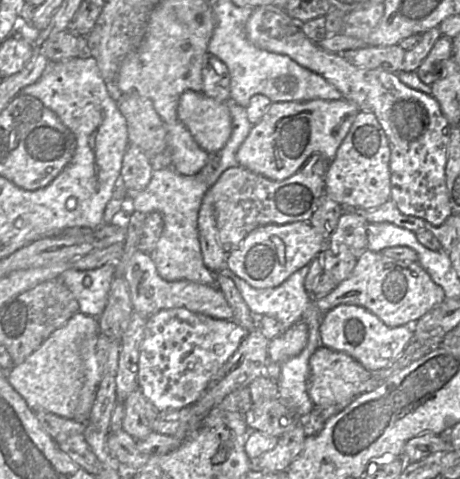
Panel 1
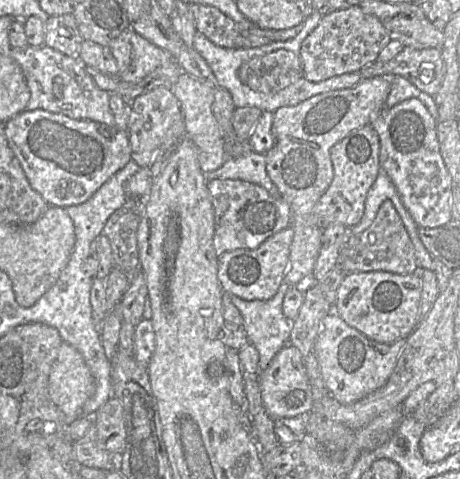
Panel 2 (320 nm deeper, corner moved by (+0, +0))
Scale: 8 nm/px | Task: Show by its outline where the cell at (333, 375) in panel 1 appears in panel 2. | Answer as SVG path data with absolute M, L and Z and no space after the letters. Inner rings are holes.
M288 344L281 348L268 366L257 374L261 399L268 415L274 420L308 414L314 400L300 351Z

